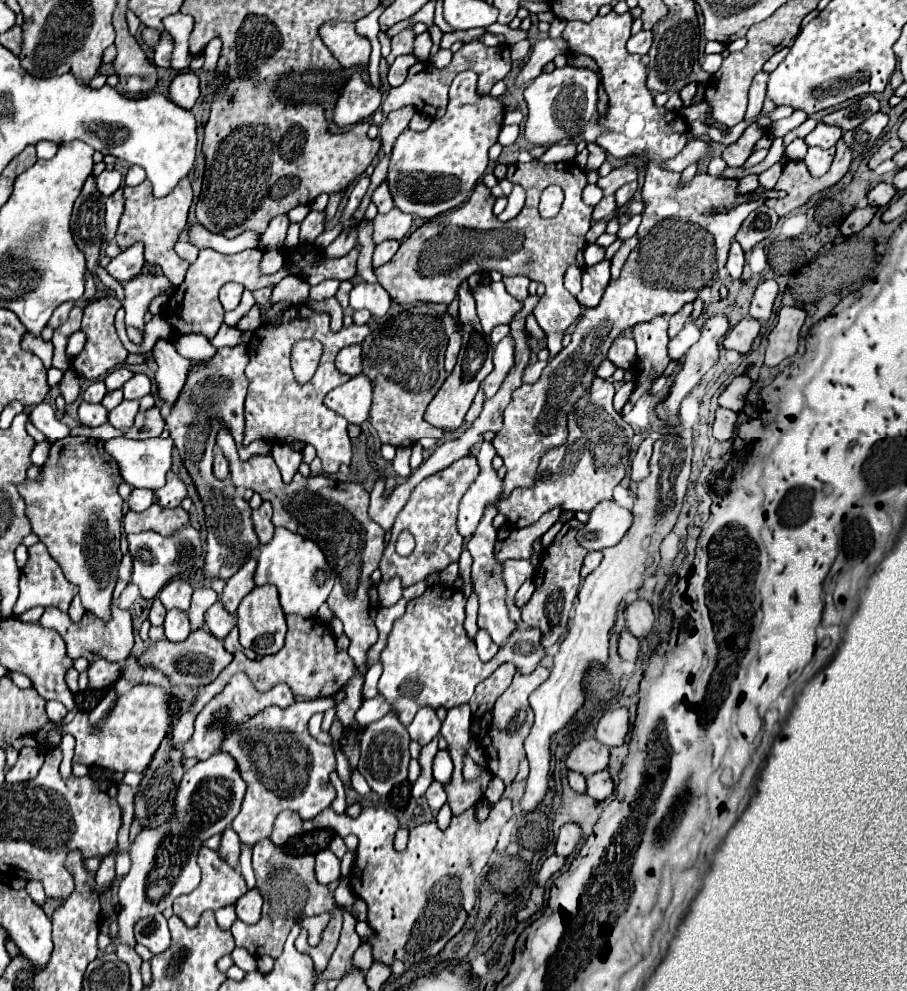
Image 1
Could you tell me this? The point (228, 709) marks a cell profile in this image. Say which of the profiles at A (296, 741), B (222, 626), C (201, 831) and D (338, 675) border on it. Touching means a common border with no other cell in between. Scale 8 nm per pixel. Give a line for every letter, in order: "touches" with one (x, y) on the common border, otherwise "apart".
A: touches (262, 711)
B: apart
C: touches (209, 757)
D: touches (226, 685)

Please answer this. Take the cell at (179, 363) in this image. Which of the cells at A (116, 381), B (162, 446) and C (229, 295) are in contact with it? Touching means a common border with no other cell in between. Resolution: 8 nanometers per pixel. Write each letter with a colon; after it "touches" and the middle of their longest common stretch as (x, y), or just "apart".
A: apart
B: apart
C: apart

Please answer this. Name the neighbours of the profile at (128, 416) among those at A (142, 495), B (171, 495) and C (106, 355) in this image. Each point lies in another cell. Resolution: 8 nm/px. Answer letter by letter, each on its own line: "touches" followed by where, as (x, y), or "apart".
A: apart
B: apart
C: apart

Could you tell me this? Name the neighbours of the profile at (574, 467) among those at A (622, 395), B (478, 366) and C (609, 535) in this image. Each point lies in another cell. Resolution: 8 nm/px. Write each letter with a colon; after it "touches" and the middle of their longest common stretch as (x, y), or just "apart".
A: touches (612, 401)
B: apart
C: touches (597, 503)

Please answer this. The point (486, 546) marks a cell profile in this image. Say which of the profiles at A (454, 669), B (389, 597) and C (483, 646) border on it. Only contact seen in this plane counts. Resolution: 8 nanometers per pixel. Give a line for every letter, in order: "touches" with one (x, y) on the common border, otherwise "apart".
A: touches (508, 637)
B: apart
C: touches (489, 636)

